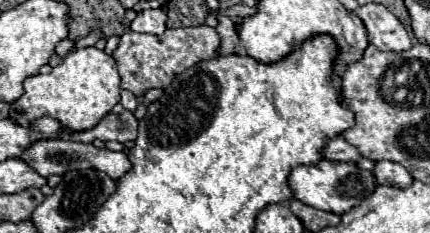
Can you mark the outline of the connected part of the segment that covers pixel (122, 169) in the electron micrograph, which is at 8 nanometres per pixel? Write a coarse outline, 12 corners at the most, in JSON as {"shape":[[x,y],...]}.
{"shape":[[66,140],[34,142],[22,156],[44,178],[96,168],[118,180],[124,152]]}

